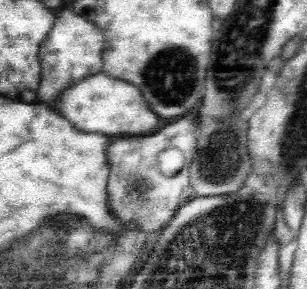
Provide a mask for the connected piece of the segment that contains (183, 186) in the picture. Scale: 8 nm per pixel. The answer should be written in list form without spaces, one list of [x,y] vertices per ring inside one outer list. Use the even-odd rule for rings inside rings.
[[[182,117],[182,119],[178,119],[178,121],[172,121],[172,123],[168,123],[168,125],[161,125],[161,127],[158,127],[158,129],[156,129],[155,132],[152,132],[150,134],[141,134],[140,136],[132,135],[132,137],[126,137],[126,139],[118,139],[118,141],[114,141],[114,143],[112,143],[112,145],[110,145],[110,161],[112,161],[112,175],[110,175],[110,181],[108,181],[108,193],[110,193],[110,201],[112,201],[112,207],[114,207],[114,211],[116,211],[116,213],[118,213],[118,215],[122,215],[122,217],[130,217],[130,219],[120,219],[120,220],[136,220],[142,226],[144,231],[146,231],[146,233],[148,233],[148,231],[157,231],[158,229],[160,229],[160,227],[162,227],[162,223],[166,223],[169,221],[169,219],[166,219],[166,217],[174,217],[175,213],[178,211],[178,207],[180,207],[184,203],[188,203],[188,201],[190,201],[192,199],[193,195],[190,192],[190,187],[189,187],[190,186],[190,178],[189,178],[189,172],[187,171],[187,167],[189,167],[191,165],[191,163],[193,162],[193,157],[197,150],[197,137],[198,137],[198,133],[199,133],[198,123],[200,123],[200,121],[196,121],[196,119],[188,119],[188,117]],[[170,146],[176,147],[176,148],[180,149],[180,151],[182,151],[182,153],[184,154],[186,168],[184,171],[176,173],[176,175],[165,176],[165,175],[162,175],[162,173],[160,173],[160,170],[157,168],[156,155],[158,155],[158,153],[160,153],[163,149],[166,149],[167,147],[170,147]]]

